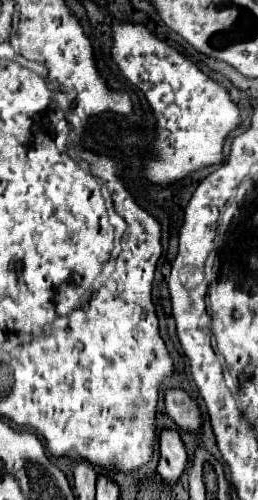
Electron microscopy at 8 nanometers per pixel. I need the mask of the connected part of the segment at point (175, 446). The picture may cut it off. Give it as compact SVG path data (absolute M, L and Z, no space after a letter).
M164 430L160 436L160 464L158 474L166 482L178 482L190 464L188 450L180 440L178 430Z

